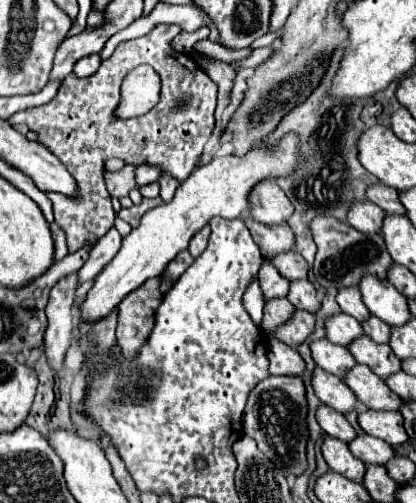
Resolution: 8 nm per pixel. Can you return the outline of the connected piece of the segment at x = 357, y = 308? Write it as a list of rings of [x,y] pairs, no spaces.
[[[349,288],[349,290],[339,290],[337,294],[337,304],[341,306],[341,310],[345,314],[351,314],[353,318],[357,318],[359,322],[365,322],[371,312],[367,310],[367,306],[361,300],[361,292],[357,288]]]

